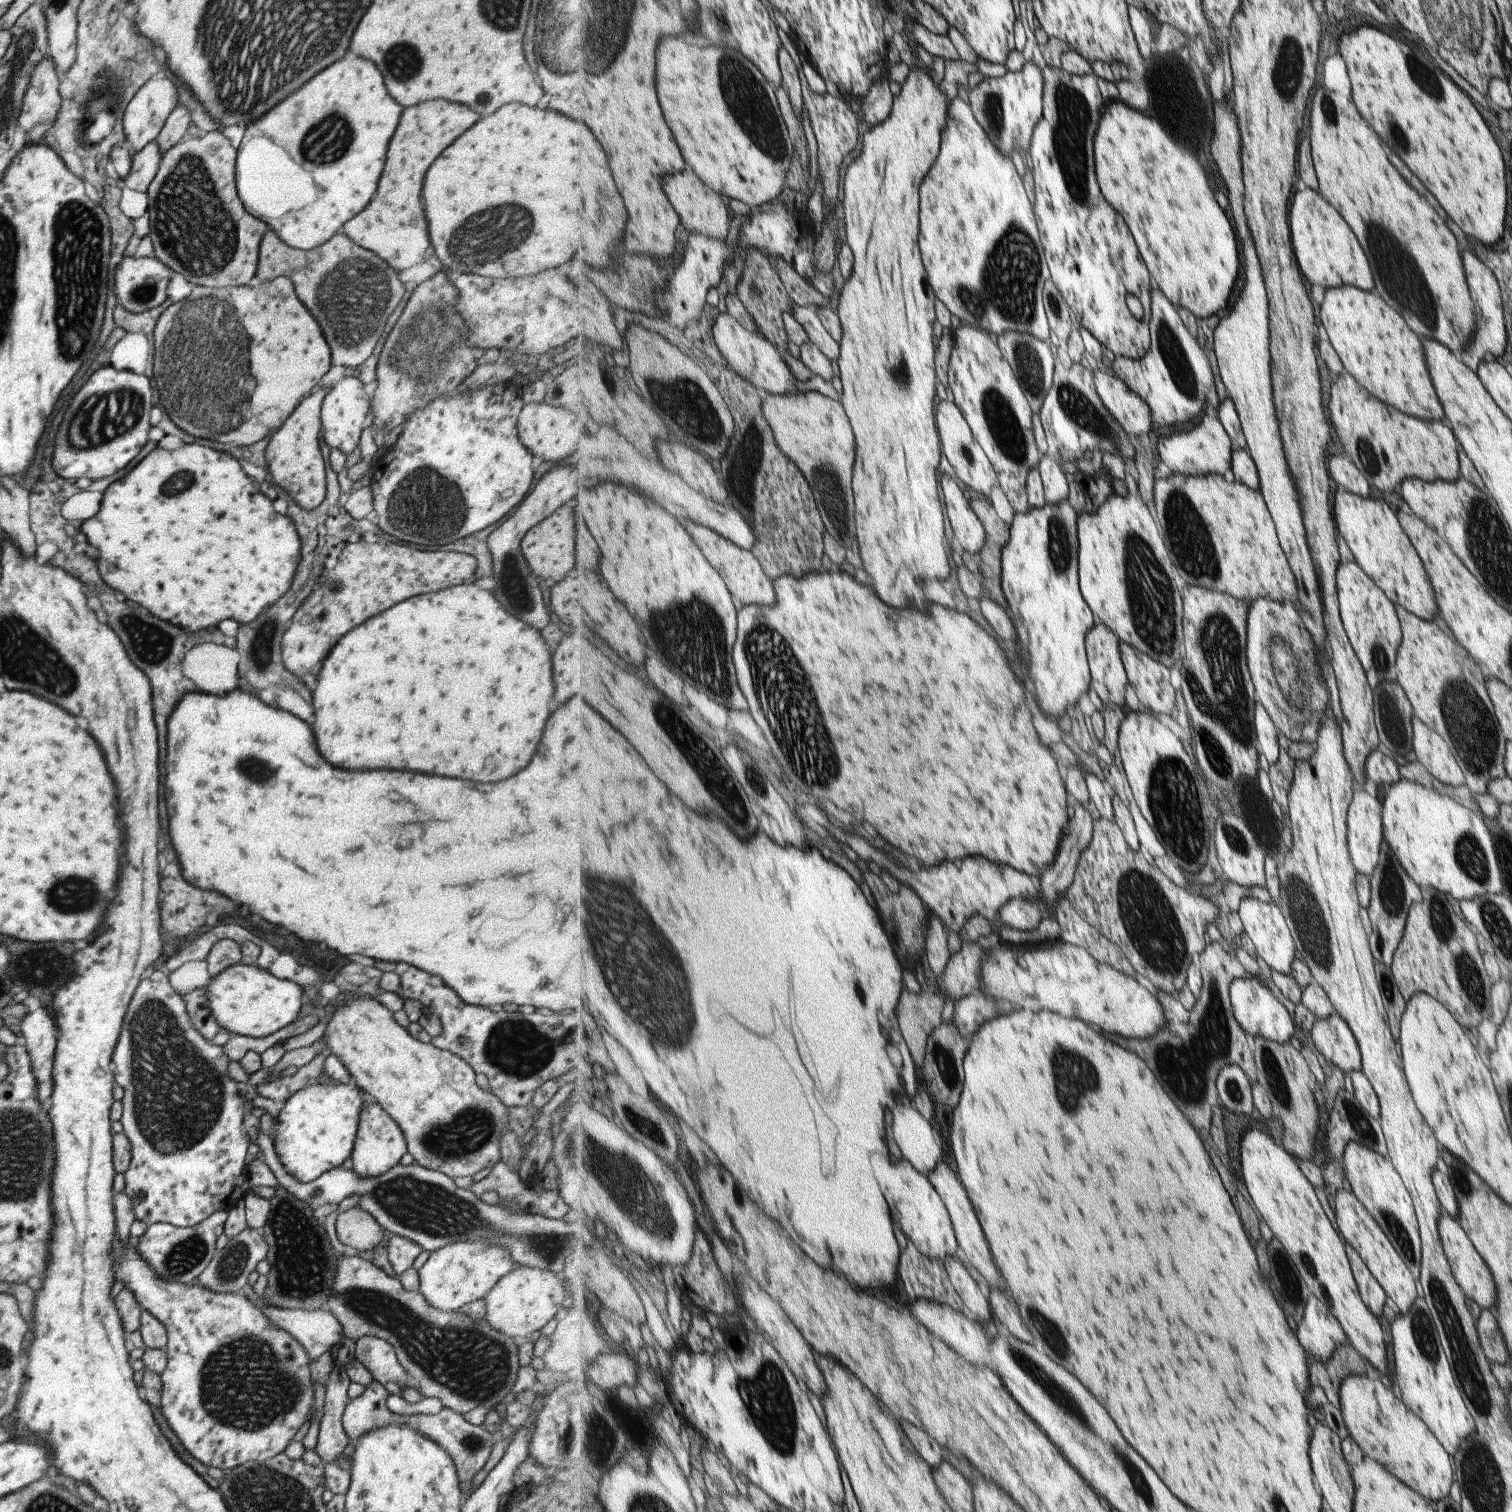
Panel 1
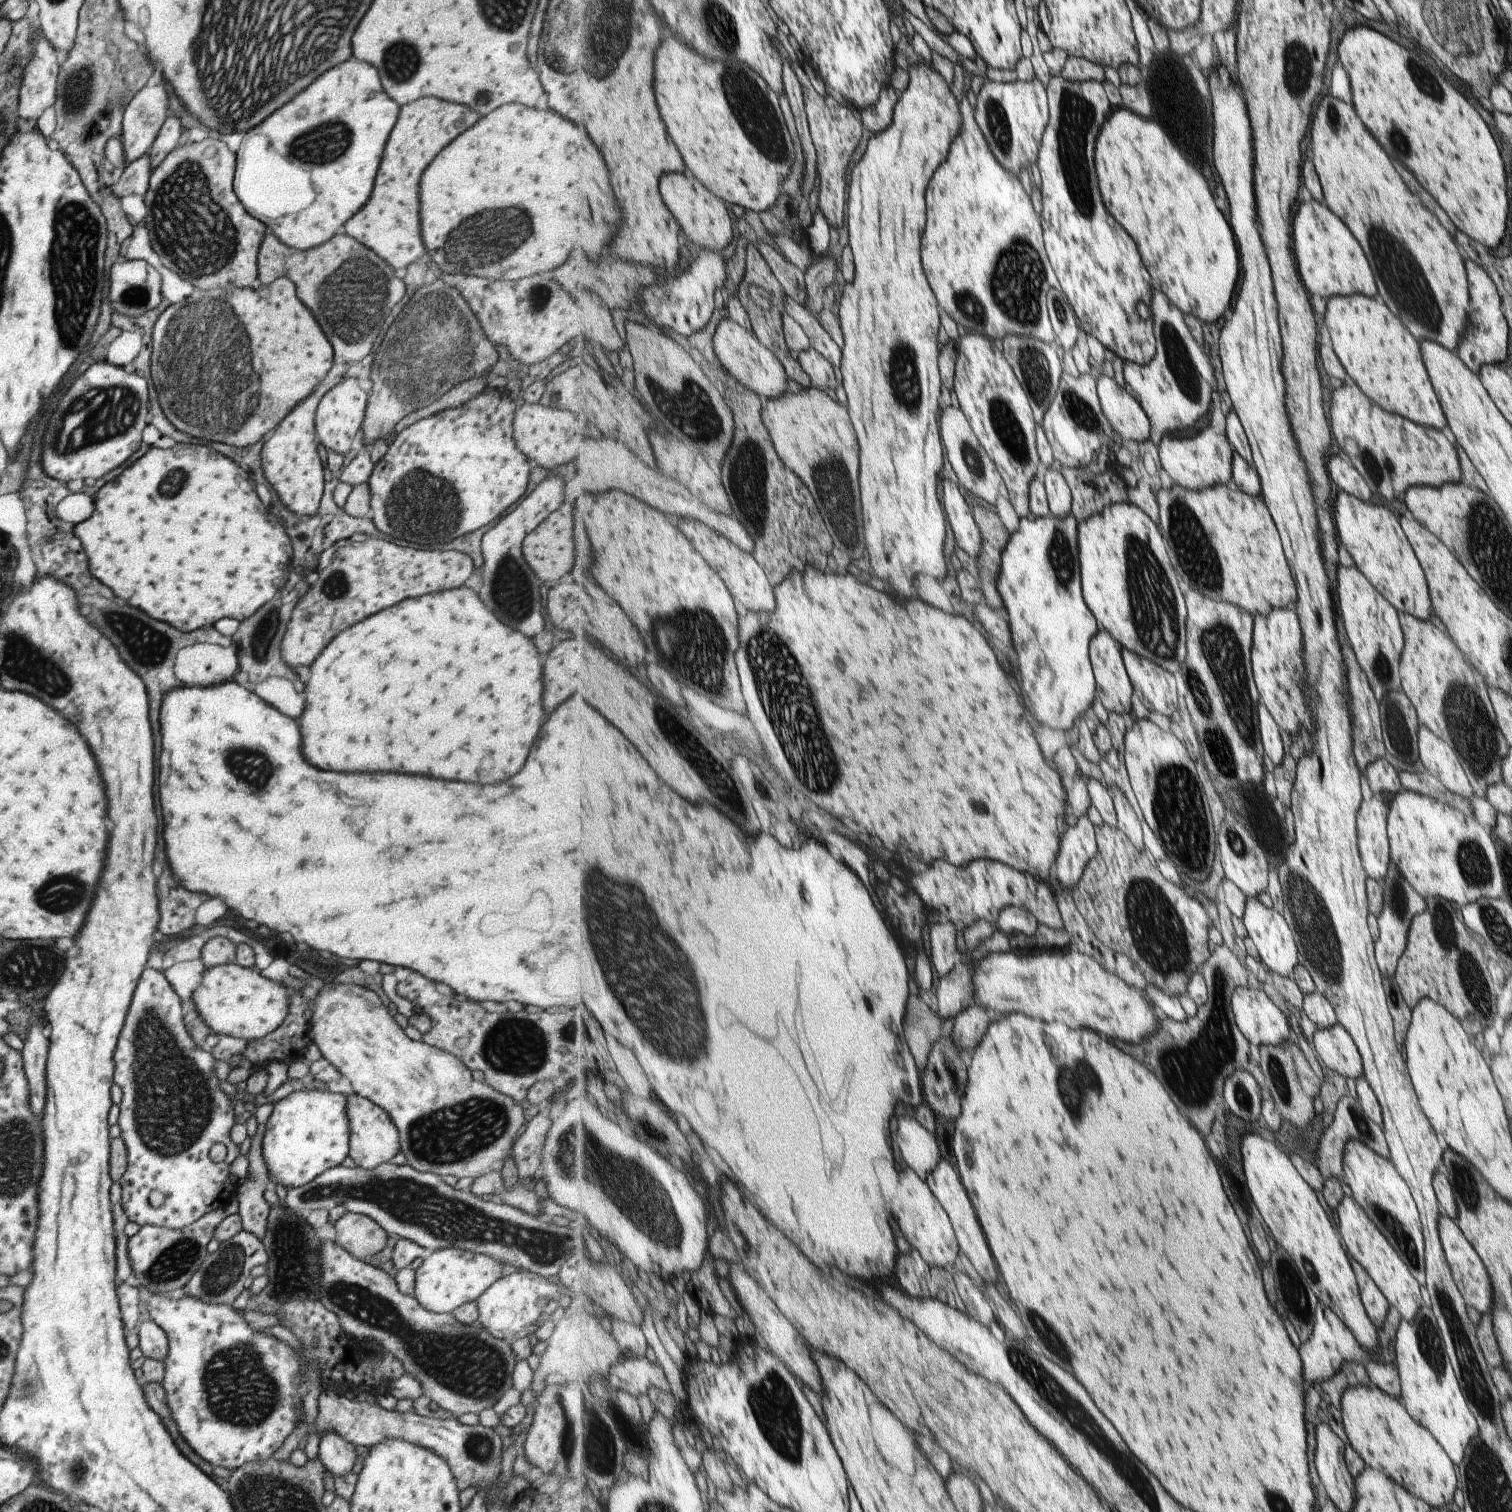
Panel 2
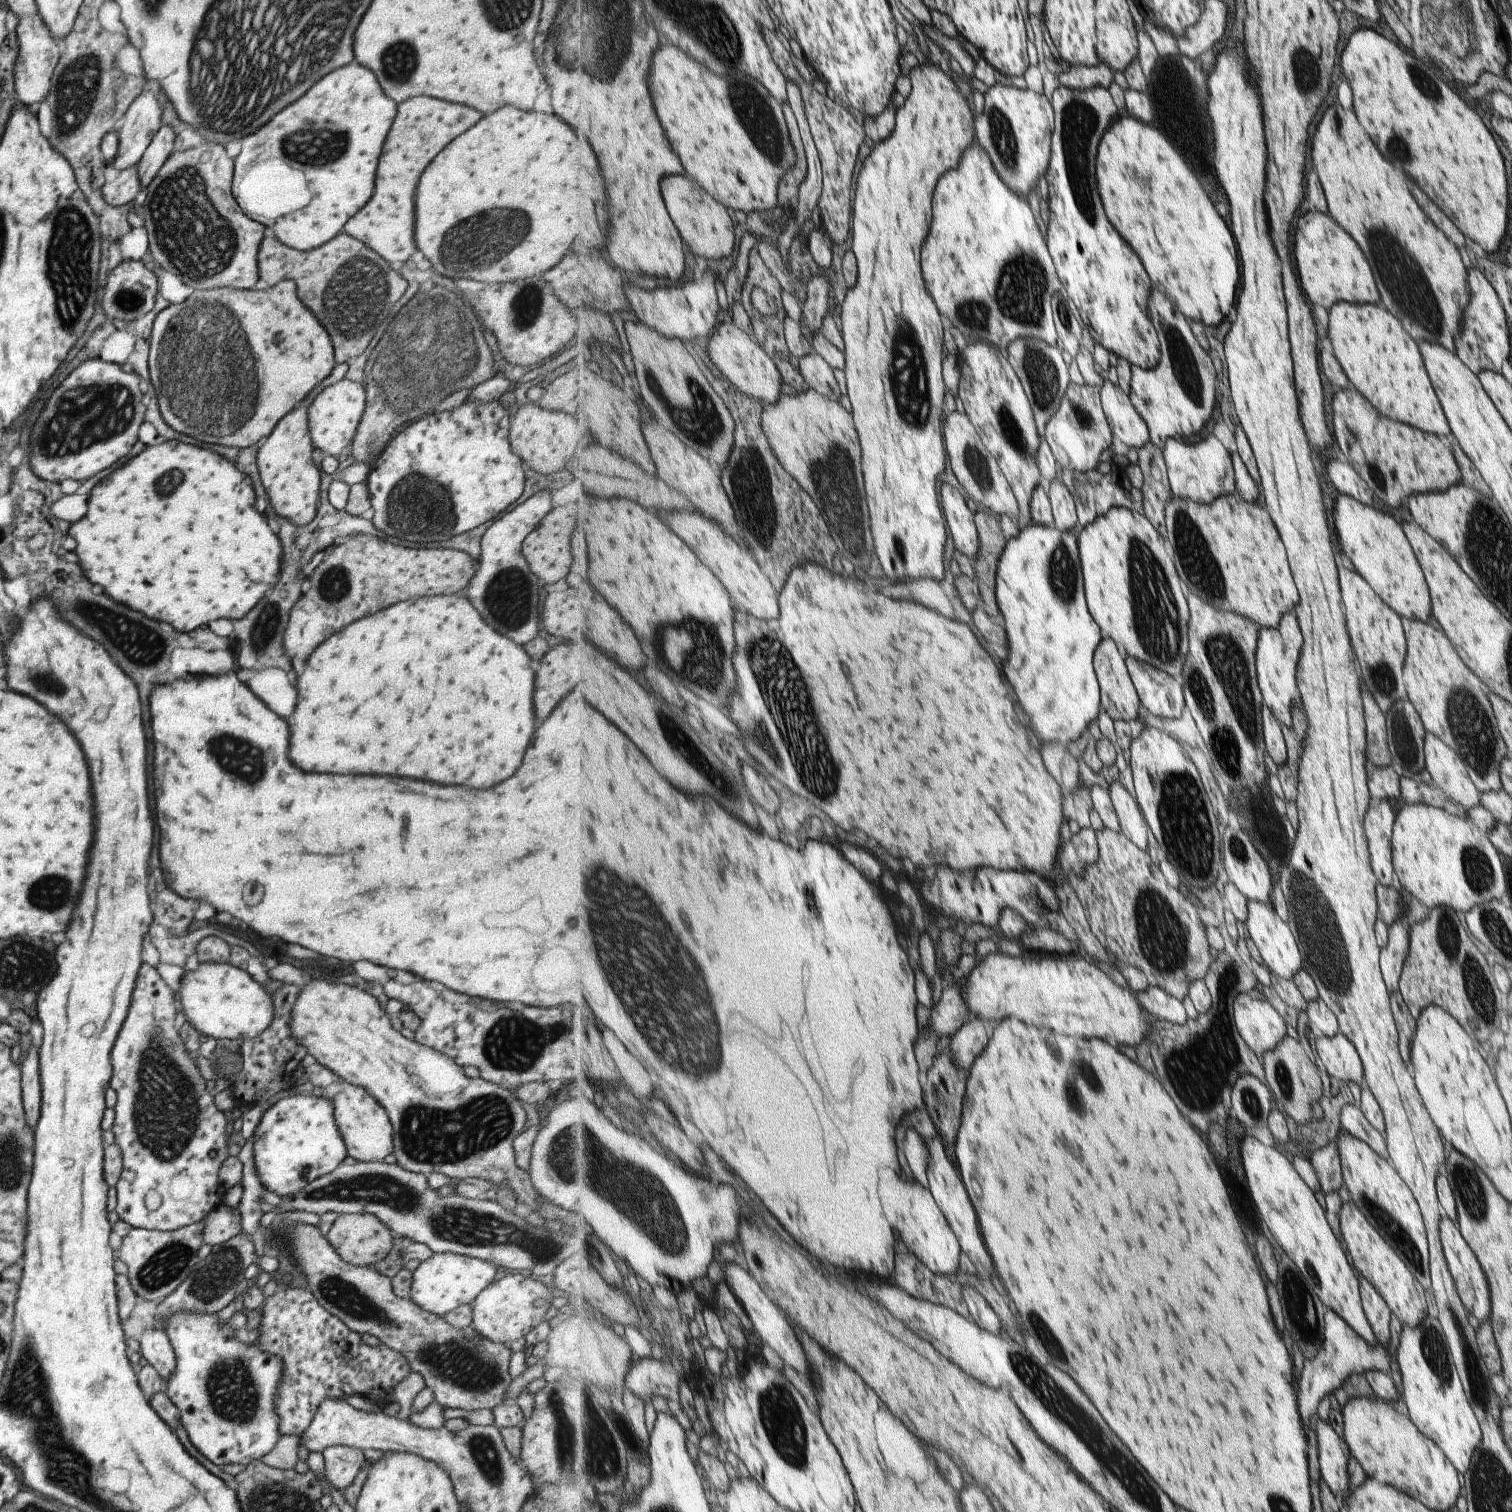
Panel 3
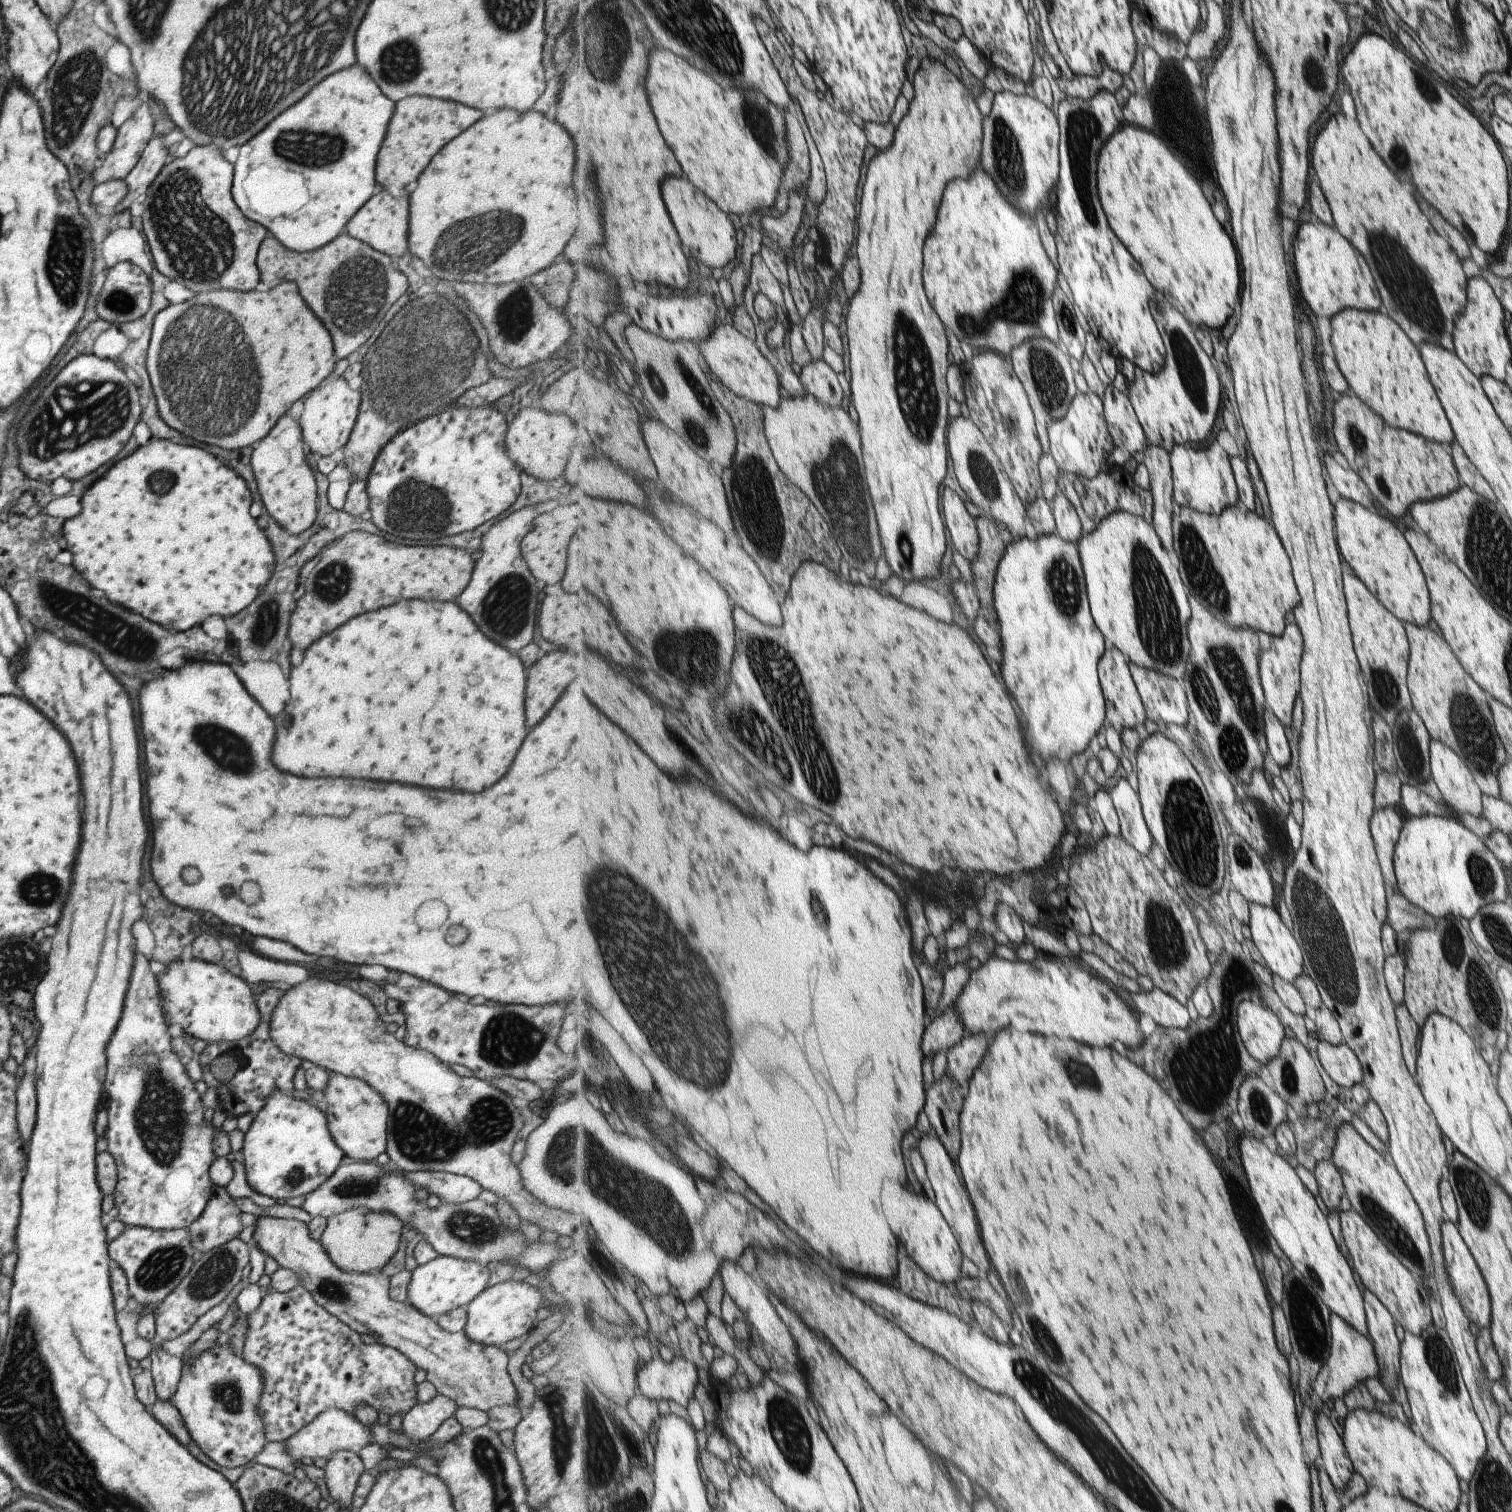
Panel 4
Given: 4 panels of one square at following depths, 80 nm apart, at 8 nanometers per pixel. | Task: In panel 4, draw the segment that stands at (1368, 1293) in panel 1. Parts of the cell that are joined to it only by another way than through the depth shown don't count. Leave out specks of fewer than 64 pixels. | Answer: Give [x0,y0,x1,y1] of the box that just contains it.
[1362,1289,1400,1400]

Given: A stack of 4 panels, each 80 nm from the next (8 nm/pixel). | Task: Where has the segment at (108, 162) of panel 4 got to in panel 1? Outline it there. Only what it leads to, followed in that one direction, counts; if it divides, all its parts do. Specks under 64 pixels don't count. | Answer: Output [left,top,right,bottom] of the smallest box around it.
[122,78,177,152]

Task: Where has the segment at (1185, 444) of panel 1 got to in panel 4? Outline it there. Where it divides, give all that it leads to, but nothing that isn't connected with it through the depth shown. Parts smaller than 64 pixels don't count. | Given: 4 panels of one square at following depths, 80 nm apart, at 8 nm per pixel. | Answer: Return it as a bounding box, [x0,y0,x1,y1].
[1170,442,1240,515]

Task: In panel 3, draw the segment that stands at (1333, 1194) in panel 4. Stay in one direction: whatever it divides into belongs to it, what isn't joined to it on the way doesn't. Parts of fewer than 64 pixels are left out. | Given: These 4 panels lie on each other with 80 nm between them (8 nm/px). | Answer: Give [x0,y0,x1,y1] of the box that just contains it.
[1309,1140,1343,1195]

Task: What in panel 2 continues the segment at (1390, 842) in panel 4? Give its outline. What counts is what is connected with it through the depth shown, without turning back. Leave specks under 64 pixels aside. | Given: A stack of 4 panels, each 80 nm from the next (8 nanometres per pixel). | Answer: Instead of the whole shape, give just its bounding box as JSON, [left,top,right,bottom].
[1357,794,1390,878]

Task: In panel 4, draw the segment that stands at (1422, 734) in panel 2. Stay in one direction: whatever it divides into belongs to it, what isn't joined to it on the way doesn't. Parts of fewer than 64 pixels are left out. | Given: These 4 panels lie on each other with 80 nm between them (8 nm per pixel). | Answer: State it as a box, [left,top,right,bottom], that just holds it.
[1428,739,1483,817]

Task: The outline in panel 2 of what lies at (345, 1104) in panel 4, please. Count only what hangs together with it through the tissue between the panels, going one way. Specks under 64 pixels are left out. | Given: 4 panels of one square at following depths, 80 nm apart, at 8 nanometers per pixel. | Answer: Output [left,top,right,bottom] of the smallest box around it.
[345,1093,399,1169]

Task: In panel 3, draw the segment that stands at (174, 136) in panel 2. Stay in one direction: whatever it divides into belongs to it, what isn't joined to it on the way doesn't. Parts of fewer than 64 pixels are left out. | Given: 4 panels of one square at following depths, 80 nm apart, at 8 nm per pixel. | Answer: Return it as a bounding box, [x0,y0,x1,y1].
[136,125,174,190]

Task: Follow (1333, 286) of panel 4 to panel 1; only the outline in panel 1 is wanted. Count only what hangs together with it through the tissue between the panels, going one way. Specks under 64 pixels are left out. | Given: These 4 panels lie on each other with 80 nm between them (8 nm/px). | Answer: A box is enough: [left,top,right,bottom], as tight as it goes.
[1290,186,1373,292]

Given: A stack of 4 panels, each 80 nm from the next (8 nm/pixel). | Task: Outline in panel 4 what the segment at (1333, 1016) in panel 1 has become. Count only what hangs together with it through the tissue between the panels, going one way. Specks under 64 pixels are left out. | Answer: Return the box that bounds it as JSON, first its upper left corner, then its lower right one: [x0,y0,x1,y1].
[1316,1041,1362,1089]

